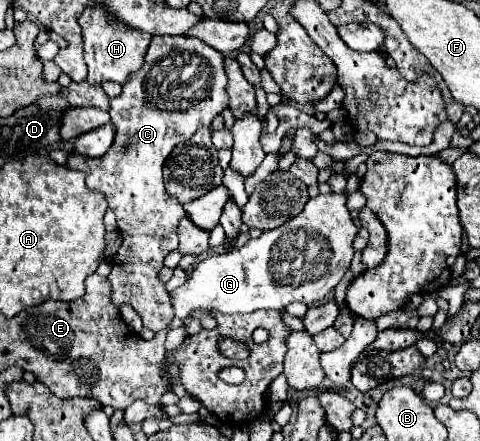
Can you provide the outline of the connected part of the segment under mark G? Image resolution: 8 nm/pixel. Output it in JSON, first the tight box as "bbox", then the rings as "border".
{"bbox":[170,195,358,319],"border":[[[318,195],[306,203],[300,215],[282,227],[264,231],[240,249],[200,261],[186,283],[170,293],[174,315],[186,319],[198,309],[236,315],[258,309],[284,309],[292,301],[318,303],[338,285],[350,267],[356,233],[358,227],[346,207],[346,195]]]}

